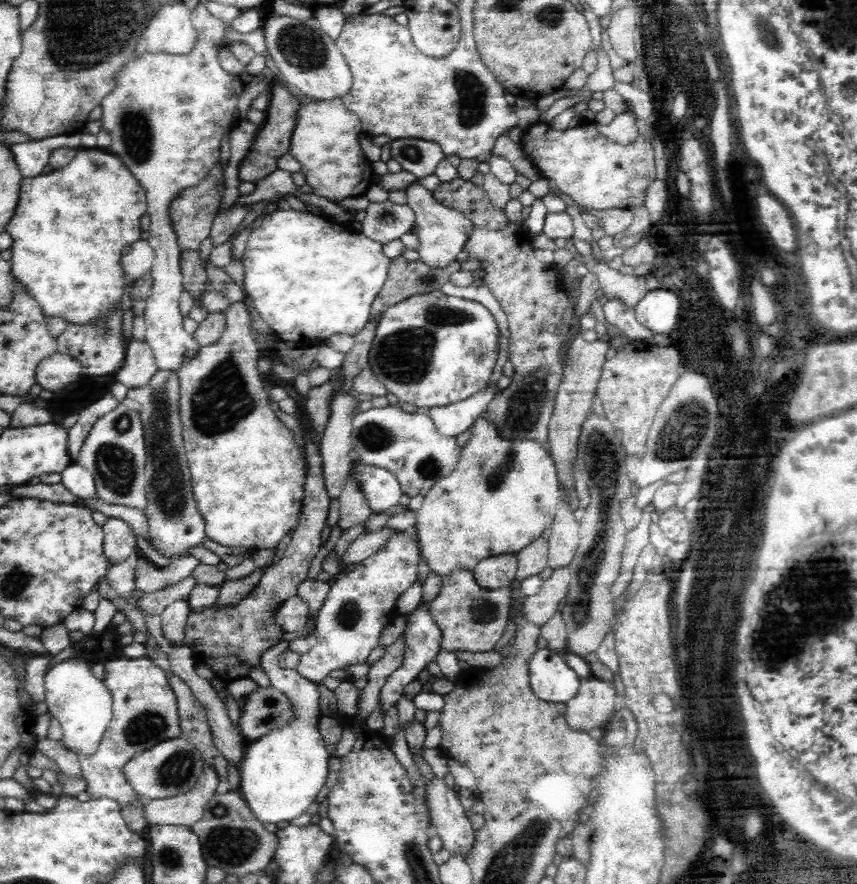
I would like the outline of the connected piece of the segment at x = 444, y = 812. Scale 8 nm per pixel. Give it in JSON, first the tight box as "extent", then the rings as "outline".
{"extent":[424,777,475,858],"outline":[[[437,777],[428,784],[424,783],[424,787],[427,808],[430,808],[432,833],[441,838],[443,848],[449,850],[450,854],[467,858],[474,844],[475,830],[460,805],[457,792],[448,787],[444,779]]]}

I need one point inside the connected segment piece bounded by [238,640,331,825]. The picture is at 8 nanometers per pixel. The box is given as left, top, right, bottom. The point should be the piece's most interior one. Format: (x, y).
(281, 773)

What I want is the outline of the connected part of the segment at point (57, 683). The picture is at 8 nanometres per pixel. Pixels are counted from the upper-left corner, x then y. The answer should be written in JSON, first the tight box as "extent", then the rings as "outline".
{"extent":[45,658,112,756],"outline":[[[72,658],[58,663],[46,672],[45,702],[53,718],[60,723],[61,739],[68,750],[78,755],[94,756],[112,718],[112,694],[98,678],[92,678],[88,662],[74,662]]]}

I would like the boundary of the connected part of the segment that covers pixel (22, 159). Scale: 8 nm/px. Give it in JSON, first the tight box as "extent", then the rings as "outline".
{"extent":[9,133,81,178],"outline":[[[80,133],[54,136],[40,141],[29,141],[9,146],[18,171],[23,178],[36,178],[47,171],[50,154],[56,148],[81,148]]]}

